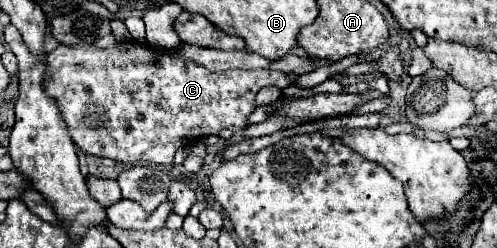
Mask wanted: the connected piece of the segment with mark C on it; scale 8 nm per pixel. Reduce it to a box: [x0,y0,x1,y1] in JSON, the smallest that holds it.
[43,41,289,165]

